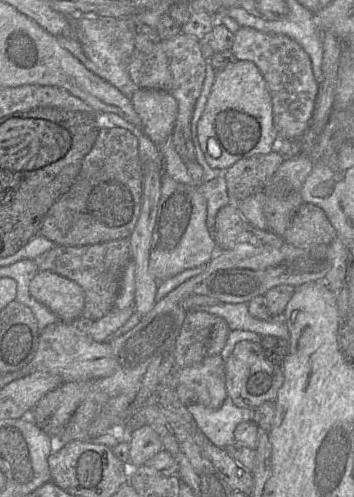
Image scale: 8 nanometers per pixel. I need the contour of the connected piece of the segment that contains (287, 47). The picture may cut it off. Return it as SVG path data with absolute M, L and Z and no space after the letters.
M241 27L234 33L230 51L236 60L251 61L260 70L271 96L277 135L288 140L299 140L310 126L319 91L309 55L286 35L264 33L250 27Z

